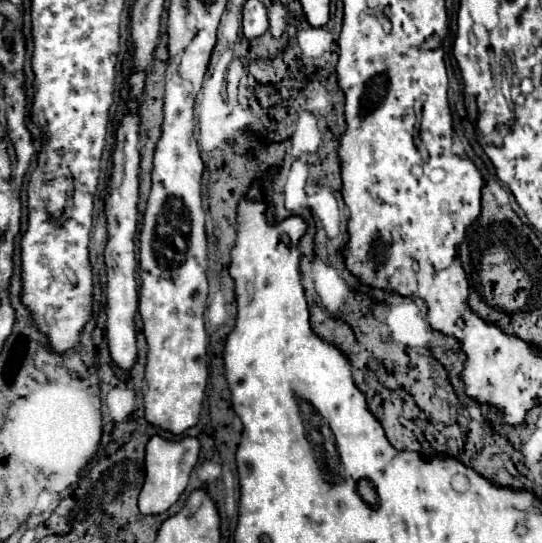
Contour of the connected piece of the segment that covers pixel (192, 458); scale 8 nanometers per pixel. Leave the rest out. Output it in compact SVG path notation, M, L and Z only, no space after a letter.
M159 434L151 436L145 448L145 484L139 494L139 510L141 514L161 514L171 504L177 502L181 492L189 482L189 474L199 458L199 440L193 436L185 436L181 440L167 440Z

